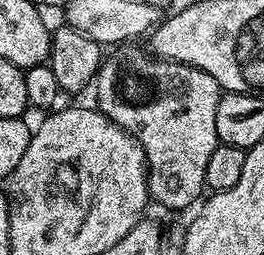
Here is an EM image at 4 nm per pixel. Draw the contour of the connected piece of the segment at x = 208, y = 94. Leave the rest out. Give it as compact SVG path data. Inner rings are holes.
M122 44L110 52L115 54L103 57L96 79L96 106L110 122L127 130L144 152L151 199L170 210L193 207L203 197L208 159L220 144L216 136L220 88L200 68L155 58L142 50L138 44Z

